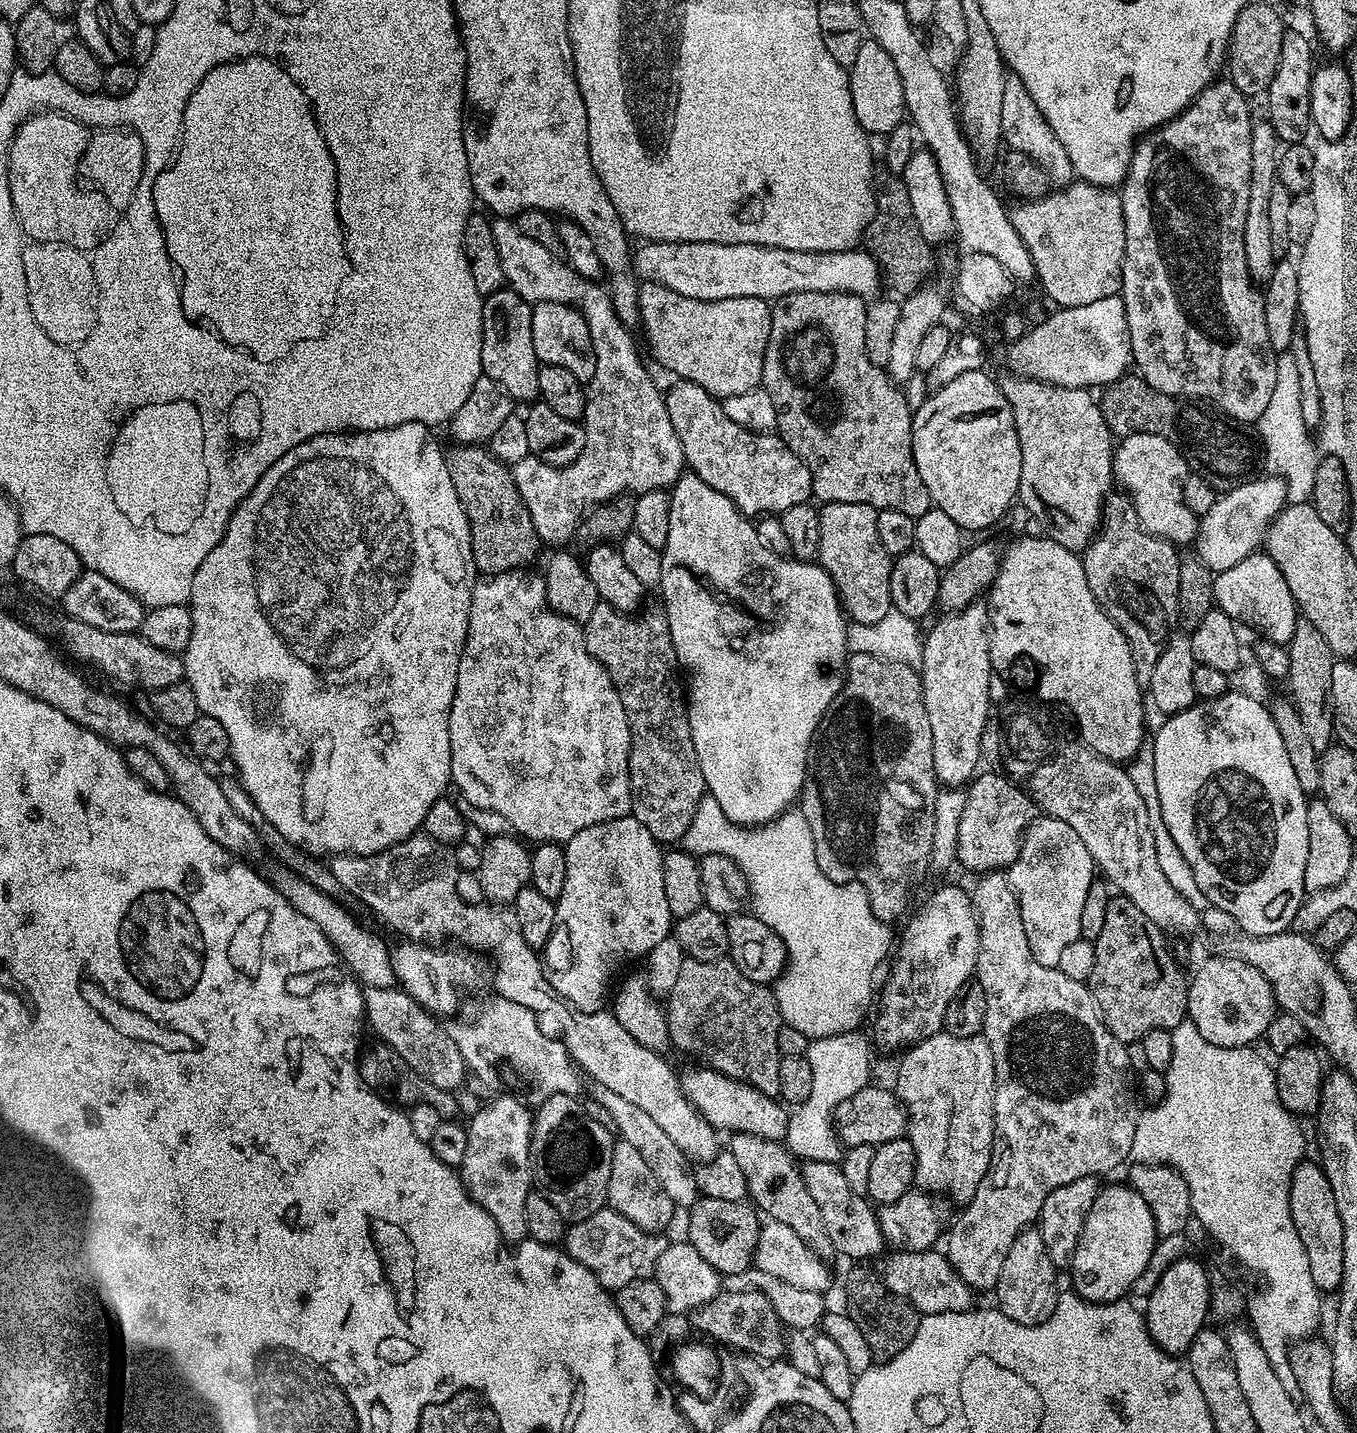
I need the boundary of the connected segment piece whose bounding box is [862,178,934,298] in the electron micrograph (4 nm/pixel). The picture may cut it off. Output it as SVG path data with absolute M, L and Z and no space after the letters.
M888 178L884 189L879 189L876 197L876 213L868 228L864 231L862 240L867 251L871 252L880 266L882 280L897 292L897 297L909 296L919 288L925 287L928 275L932 272L933 245L928 244L918 228L914 218L913 207L907 188L900 178Z

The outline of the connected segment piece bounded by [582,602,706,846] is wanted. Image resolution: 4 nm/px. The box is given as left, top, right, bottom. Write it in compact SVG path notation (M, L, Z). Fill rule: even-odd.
M601 602L598 606L594 606L594 614L590 614L590 618L583 621L582 627L584 630L586 650L590 650L590 654L593 658L610 674L610 678L614 682L614 686L622 698L622 706L628 715L628 725L630 726L630 758L628 759L628 773L630 774L630 782L632 783L631 815L636 816L638 822L642 822L642 826L646 826L646 830L650 830L650 834L654 834L656 841L661 845L667 846L667 844L674 843L675 840L676 843L683 841L686 830L690 826L690 822L698 810L700 800L706 794L706 789L704 786L704 779L702 778L702 766L698 766L698 754L694 750L694 738L690 738L686 688L682 683L682 669L676 662L676 651L674 650L672 639L670 638L668 619L664 617L663 611L648 611L649 610L644 610L639 614L629 614L627 612L619 612L614 606Z

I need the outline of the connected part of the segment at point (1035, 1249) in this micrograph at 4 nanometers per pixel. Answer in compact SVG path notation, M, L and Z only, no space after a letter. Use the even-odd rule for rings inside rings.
M1029 1226L1018 1234L1018 1238L1014 1238L1006 1254L1006 1262L994 1289L995 1303L1000 1312L1006 1314L1006 1318L1019 1324L1038 1324L1042 1320L1048 1320L1058 1295L1056 1276L1058 1270L1050 1262L1050 1254L1046 1254L1039 1227Z

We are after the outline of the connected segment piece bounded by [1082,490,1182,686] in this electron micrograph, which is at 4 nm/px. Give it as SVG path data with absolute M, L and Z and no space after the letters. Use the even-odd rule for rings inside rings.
M1116 490L1105 499L1100 527L1082 553L1090 594L1094 594L1118 630L1126 634L1141 686L1147 685L1154 662L1158 662L1178 620L1180 607L1176 595L1182 556L1176 552L1179 552L1177 545L1150 534L1140 525L1132 499Z

